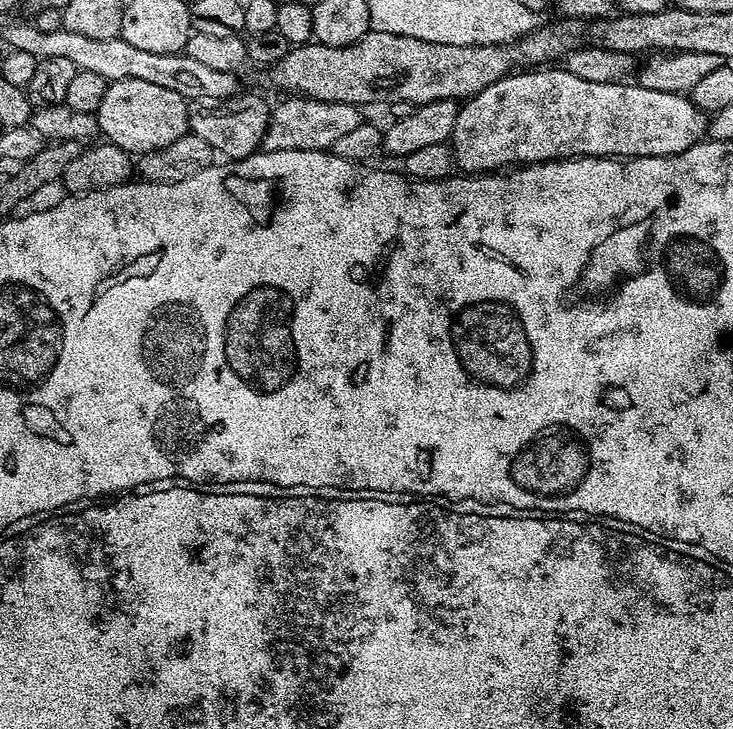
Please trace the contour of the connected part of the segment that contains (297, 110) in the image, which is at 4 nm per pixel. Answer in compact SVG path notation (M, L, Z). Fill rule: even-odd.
M292 98L284 100L271 109L268 117L268 129L262 145L265 152L282 150L306 150L307 152L323 152L331 149L337 138L350 134L361 124L361 109L355 104L342 102L326 102L325 100L309 100L307 98Z

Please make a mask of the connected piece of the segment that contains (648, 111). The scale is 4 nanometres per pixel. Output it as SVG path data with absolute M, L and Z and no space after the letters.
M560 66L543 70L520 70L502 78L460 104L450 147L454 164L464 174L492 174L513 166L542 164L581 156L635 158L679 156L706 136L706 116L687 95L642 87L639 82L590 82Z

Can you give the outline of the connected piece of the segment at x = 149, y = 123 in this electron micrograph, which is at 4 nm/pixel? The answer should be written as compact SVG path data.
M114 80L109 83L106 94L102 94L95 116L107 143L117 144L129 154L143 154L163 150L170 142L178 142L178 138L189 135L188 106L189 101L182 94L154 86L154 82Z

